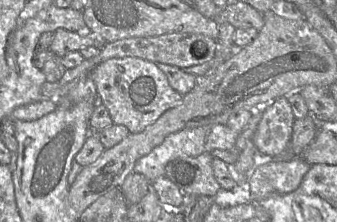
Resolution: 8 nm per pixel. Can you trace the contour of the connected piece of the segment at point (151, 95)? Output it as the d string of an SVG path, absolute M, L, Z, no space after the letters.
M138 57L112 58L91 72L98 91L98 102L109 110L116 125L124 125L131 134L142 132L165 111L179 105L183 96L175 91L154 62Z

